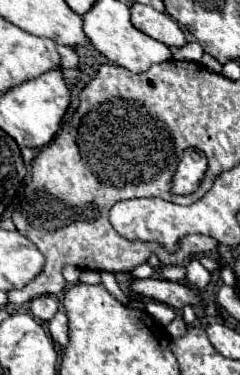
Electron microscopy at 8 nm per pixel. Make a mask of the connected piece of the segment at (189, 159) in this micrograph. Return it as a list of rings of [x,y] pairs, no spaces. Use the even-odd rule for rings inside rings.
[[[185,149],[181,155],[181,161],[175,169],[175,175],[171,179],[171,193],[173,195],[187,195],[197,191],[203,177],[207,173],[207,157],[199,149]]]

